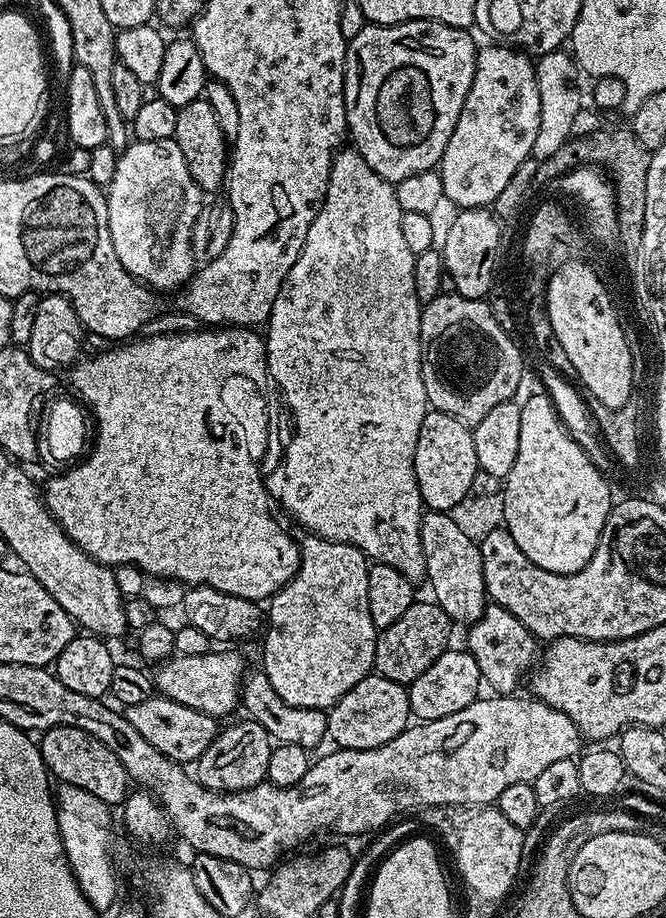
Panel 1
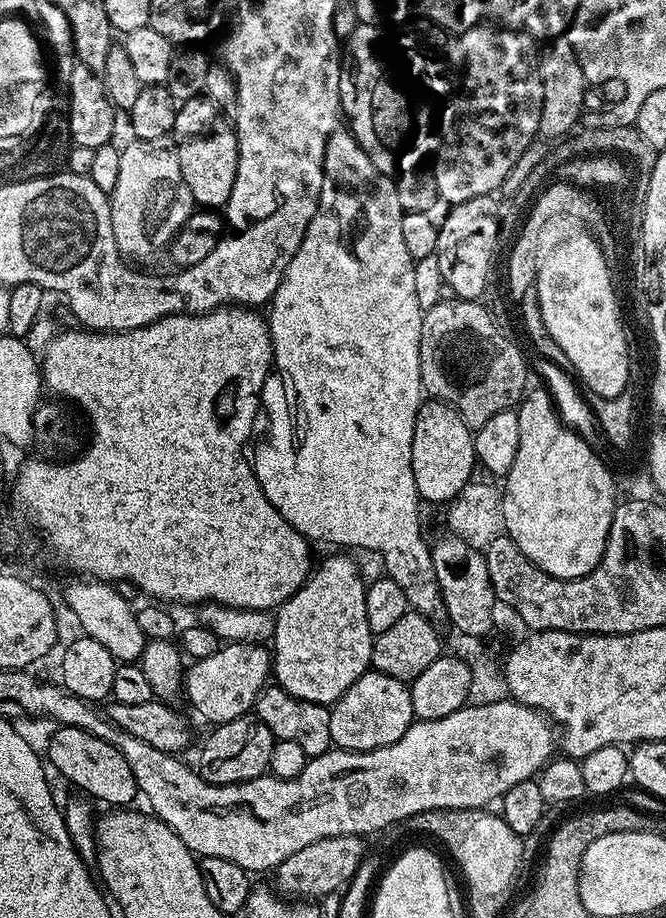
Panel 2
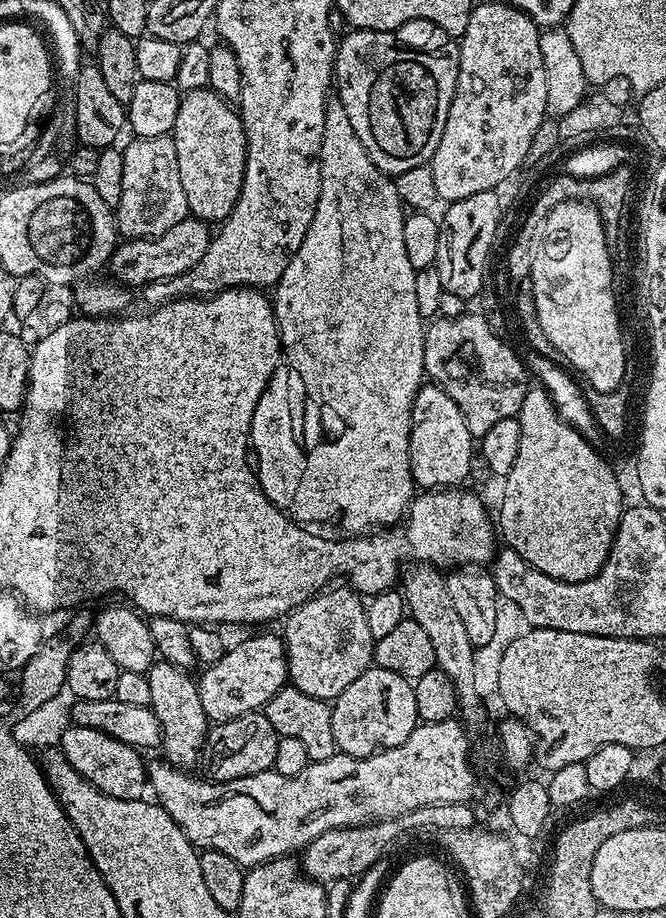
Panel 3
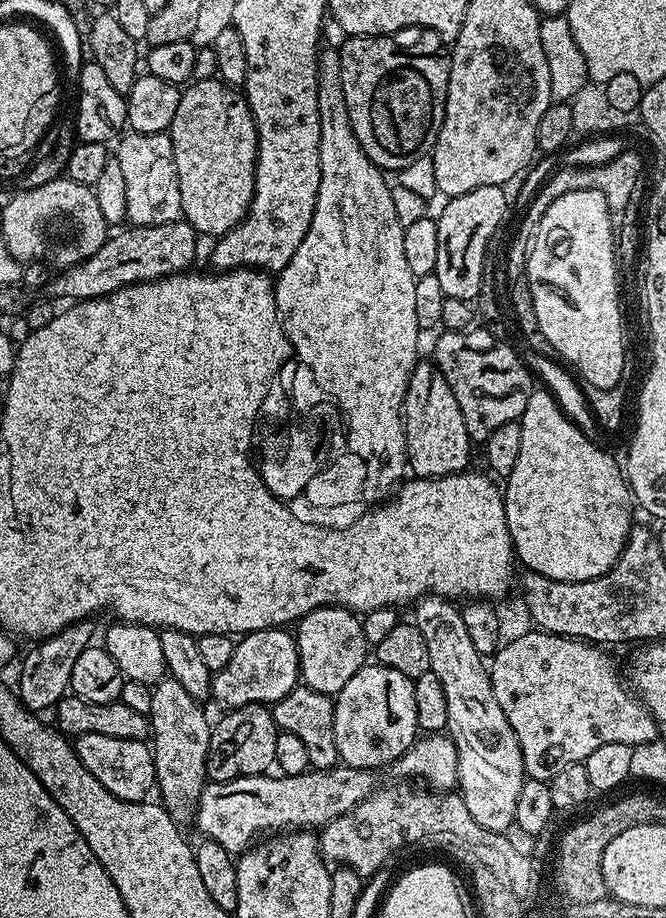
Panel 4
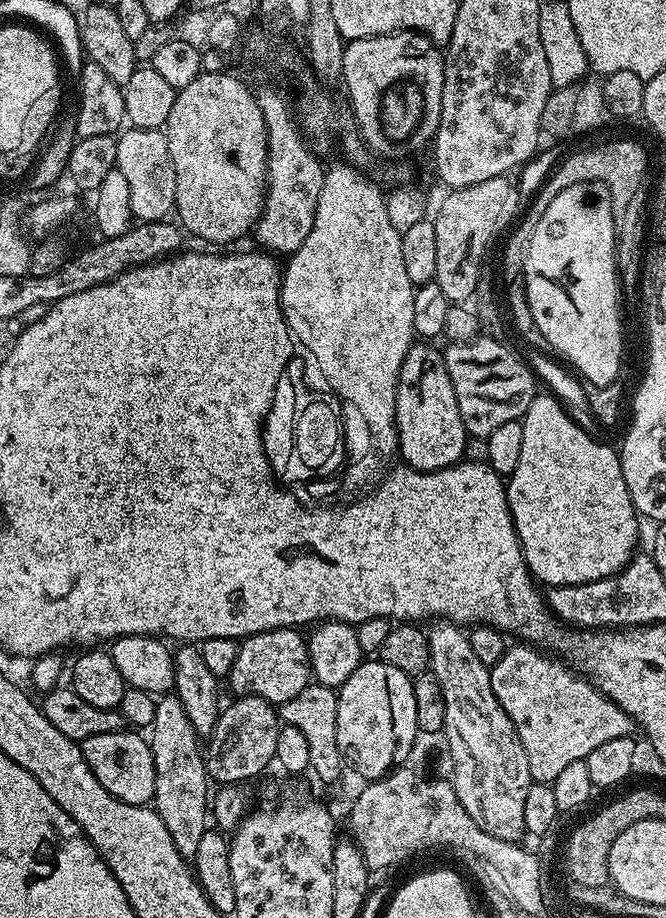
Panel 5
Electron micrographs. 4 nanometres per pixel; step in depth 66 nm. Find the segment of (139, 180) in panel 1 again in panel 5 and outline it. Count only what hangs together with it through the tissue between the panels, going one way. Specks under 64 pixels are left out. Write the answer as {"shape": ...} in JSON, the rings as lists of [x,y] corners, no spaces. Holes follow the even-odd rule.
{"shape":[[[133,128],[119,133],[116,141],[116,168],[122,170],[130,186],[130,208],[137,221],[162,220],[173,215],[176,207],[176,175],[170,162],[168,137],[158,128]]]}

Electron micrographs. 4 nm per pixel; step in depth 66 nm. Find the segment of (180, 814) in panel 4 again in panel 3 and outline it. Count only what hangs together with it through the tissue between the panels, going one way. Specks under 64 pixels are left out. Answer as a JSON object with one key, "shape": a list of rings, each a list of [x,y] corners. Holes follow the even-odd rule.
{"shape":[[[157,659],[146,673],[150,682],[152,713],[160,723],[160,742],[163,759],[175,768],[195,769],[204,750],[204,741],[208,738],[210,721],[206,710],[202,710],[200,685],[191,671],[174,666],[170,662]]]}

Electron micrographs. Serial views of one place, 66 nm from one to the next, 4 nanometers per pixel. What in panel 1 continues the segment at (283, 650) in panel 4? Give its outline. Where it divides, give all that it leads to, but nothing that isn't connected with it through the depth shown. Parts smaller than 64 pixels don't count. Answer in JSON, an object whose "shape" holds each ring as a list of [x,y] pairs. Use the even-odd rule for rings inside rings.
{"shape":[[[210,650],[206,654],[193,656],[173,655],[155,669],[154,688],[167,700],[190,706],[194,710],[202,710],[202,714],[223,718],[238,708],[245,675],[244,660],[236,652]]]}

